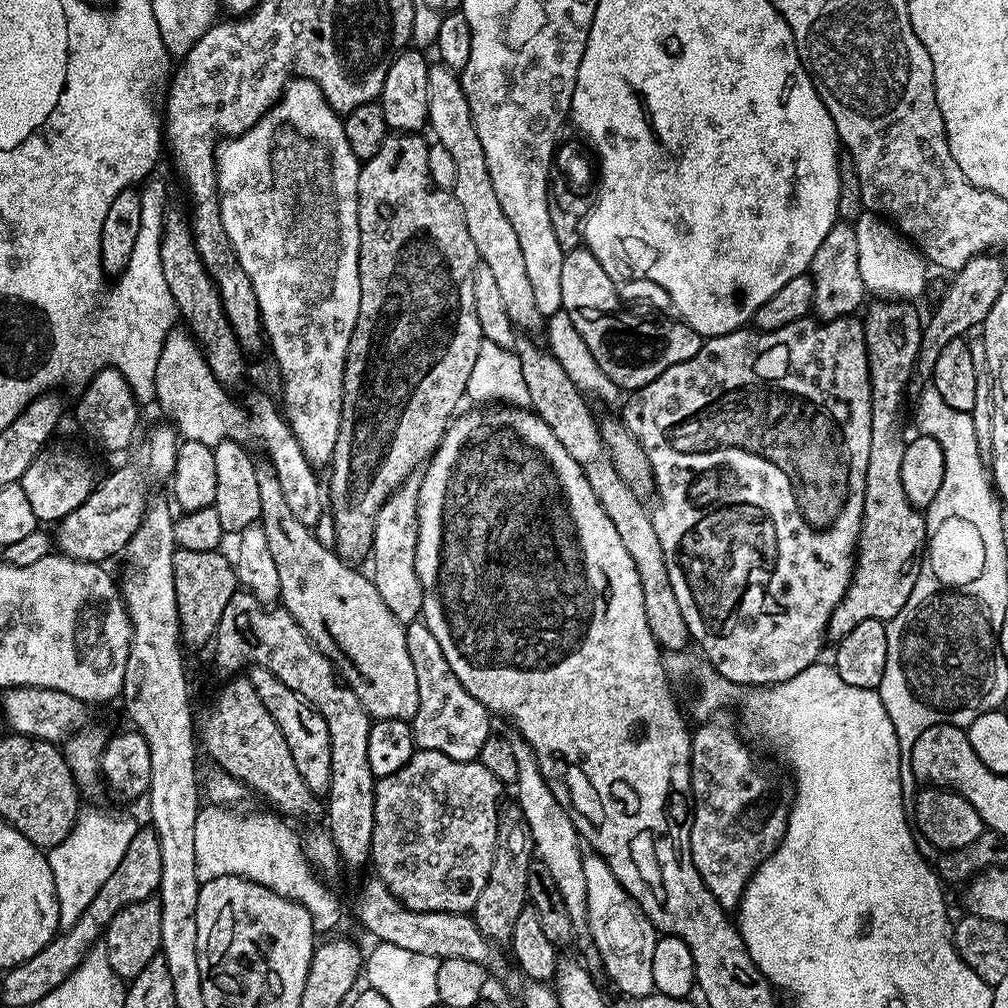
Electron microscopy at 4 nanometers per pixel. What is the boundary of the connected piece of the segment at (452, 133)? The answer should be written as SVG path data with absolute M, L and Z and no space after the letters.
M429 63L426 94L427 127L436 131L435 143L446 146L446 150L454 157L454 194L458 198L458 206L462 206L466 230L470 230L477 257L483 264L490 266L494 282L498 282L498 291L502 293L506 314L510 314L510 322L525 333L536 334L532 332L539 328L541 331L545 327L546 318L534 302L534 290L526 274L526 262L522 259L522 246L518 246L518 234L514 234L514 226L510 226L510 218L502 214L502 202L498 202L498 194L494 194L494 182L490 182L490 170L482 154L482 141L478 138L478 130L474 130L470 102L466 102L459 75L442 63Z

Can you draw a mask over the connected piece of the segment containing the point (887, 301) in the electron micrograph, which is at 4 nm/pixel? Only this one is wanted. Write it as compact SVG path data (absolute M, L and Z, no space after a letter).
M876 298L867 305L863 313L864 341L868 351L868 373L870 374L870 462L866 462L866 490L864 505L860 519L860 539L856 542L856 555L852 569L852 580L848 583L844 597L830 614L827 639L838 642L858 626L858 622L867 620L890 621L902 606L906 606L906 598L910 598L910 590L914 590L914 582L920 573L920 564L916 555L926 548L925 517L921 509L916 508L906 498L902 490L902 454L906 443L905 437L900 437L900 428L896 425L896 415L900 412L900 403L904 400L904 391L914 377L916 358L920 353L920 334L922 331L922 316L916 313L916 304L907 300L895 298Z

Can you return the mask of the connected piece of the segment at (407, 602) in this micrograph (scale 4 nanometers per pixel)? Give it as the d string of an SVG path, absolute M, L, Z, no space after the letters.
M409 478L388 495L376 515L370 553L378 594L382 594L382 602L390 606L390 614L405 626L421 615L424 597L422 582L418 582L418 574L414 570L414 550L418 546L419 489L419 479Z

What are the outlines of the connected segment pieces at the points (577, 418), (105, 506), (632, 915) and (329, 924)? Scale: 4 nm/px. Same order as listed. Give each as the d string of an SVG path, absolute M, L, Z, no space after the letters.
M520 334L516 338L514 349L521 362L523 381L530 394L530 408L540 416L550 430L554 430L554 438L566 446L566 454L582 466L602 510L614 522L614 530L618 530L622 543L634 558L634 566L638 570L638 582L642 582L642 600L646 602L646 618L650 622L650 634L654 634L656 643L663 651L682 651L690 644L686 620L682 618L682 610L678 607L678 598L674 598L674 586L670 586L670 574L666 574L666 558L662 558L662 542L658 542L658 534L654 531L652 513L642 501L641 493L635 492L618 474L614 462L610 458L608 448L600 433L598 420L592 417L592 408L588 405L589 397L581 392L574 382L570 382L570 374L562 370L562 362L554 358L547 347L535 344L535 339Z
M175 427L156 428L149 434L144 445L136 454L133 464L124 464L116 468L108 477L101 479L91 494L70 514L66 514L55 525L54 544L59 555L68 556L78 562L90 562L103 565L104 560L116 556L127 549L130 538L134 538L134 530L148 509L148 484L160 484L169 479L174 470L178 433Z
M595 854L584 856L584 873L586 874L586 921L587 935L600 952L603 971L608 971L616 988L628 998L650 996L654 992L654 946L658 933L652 923L642 914L642 910L626 894L626 890L614 878L614 870L608 863Z
M228 806L201 807L194 822L194 866L198 866L200 881L223 876L253 880L274 894L303 906L310 914L313 932L330 931L340 920L340 904L308 863L301 837L299 840L277 815L236 811L240 810Z

